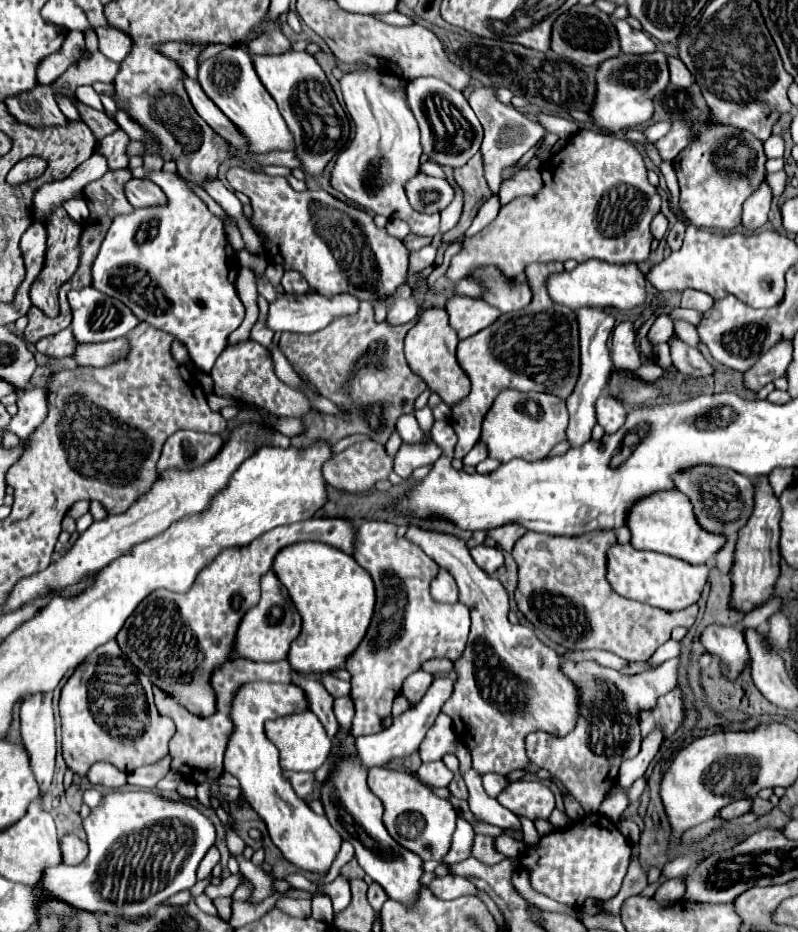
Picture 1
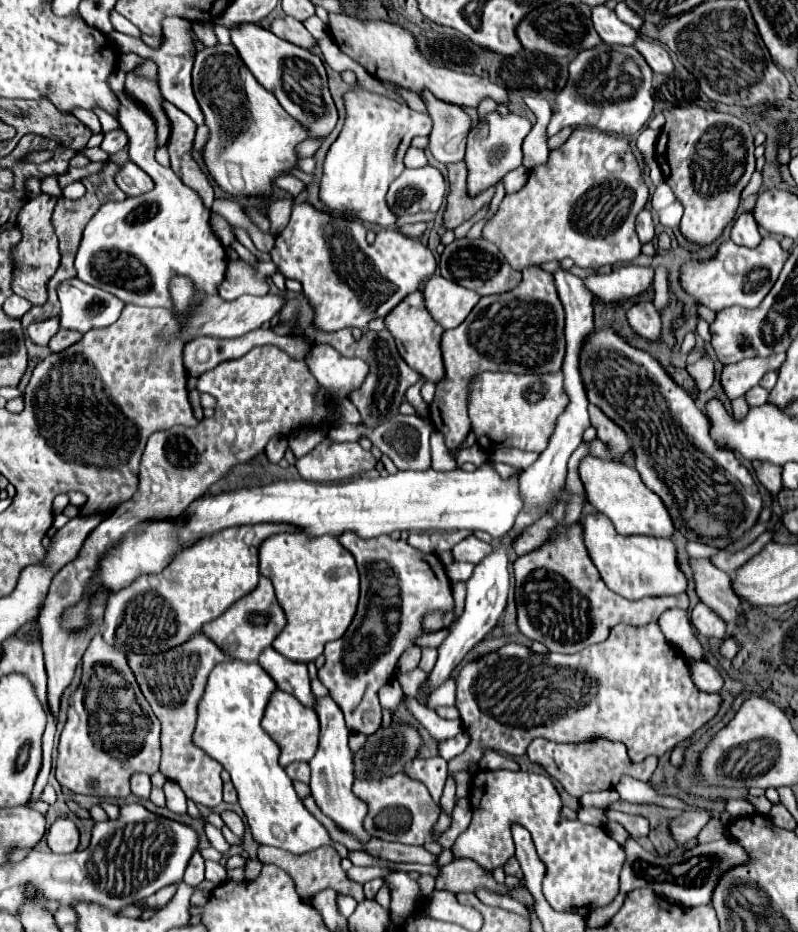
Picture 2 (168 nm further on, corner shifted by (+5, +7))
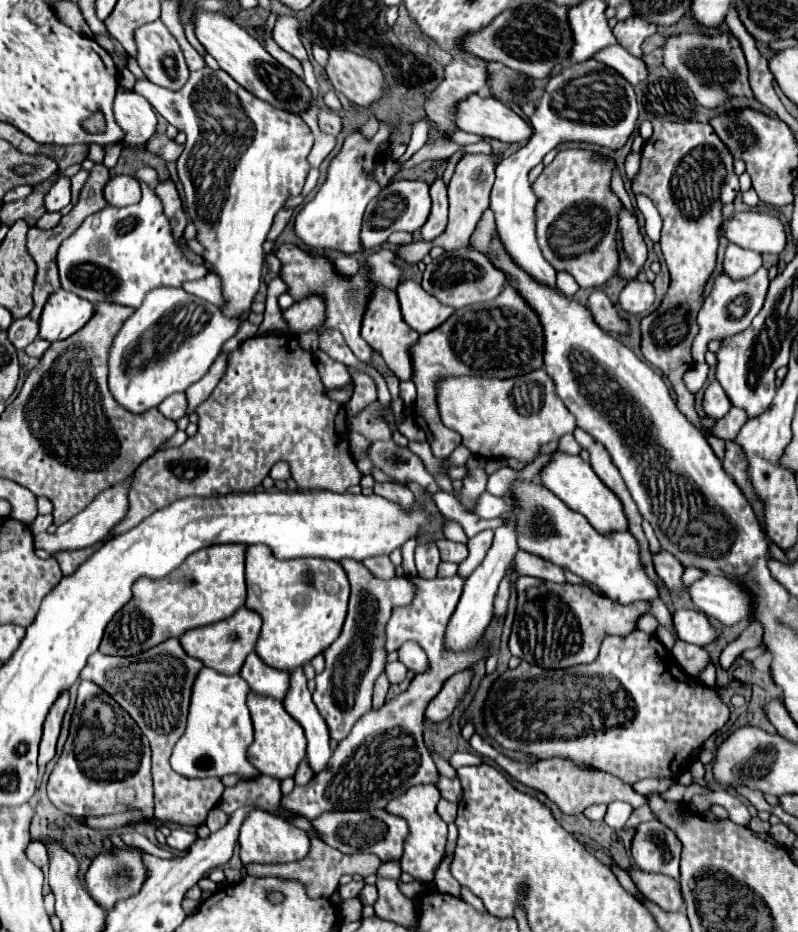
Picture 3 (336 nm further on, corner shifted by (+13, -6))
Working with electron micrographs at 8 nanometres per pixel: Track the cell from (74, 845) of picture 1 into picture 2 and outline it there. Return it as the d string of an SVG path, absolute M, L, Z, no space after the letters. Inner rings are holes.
M57 819L47 833L47 845L53 853L73 853L79 845L79 831L71 819Z

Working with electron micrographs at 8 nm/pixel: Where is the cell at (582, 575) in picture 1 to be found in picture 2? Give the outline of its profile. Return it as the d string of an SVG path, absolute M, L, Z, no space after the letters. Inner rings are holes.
M579 523L571 525L569 531L559 525L553 541L513 563L513 573L519 631L555 653L579 653L589 645L603 643L617 623L641 627L657 621L665 609L689 607L685 593L643 597L639 601L629 601L617 593L611 593L603 579L599 579L599 573L583 547Z

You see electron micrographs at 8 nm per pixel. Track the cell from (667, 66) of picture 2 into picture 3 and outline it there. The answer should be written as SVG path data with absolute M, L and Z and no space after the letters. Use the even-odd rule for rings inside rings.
M619 44L605 48L601 52L595 54L595 60L615 68L623 78L627 78L627 82L631 82L633 86L637 86L639 82L647 80L649 76L649 68L641 58L635 58L633 54L629 54L625 48L621 48Z

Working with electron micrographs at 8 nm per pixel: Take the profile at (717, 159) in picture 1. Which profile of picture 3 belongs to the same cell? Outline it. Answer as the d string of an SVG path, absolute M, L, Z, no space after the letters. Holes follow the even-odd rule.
M651 116L653 136L645 142L641 154L641 172L633 180L633 192L647 194L663 218L661 250L671 272L671 286L657 312L641 320L641 352L647 362L659 368L677 394L677 408L695 426L701 418L695 412L695 398L683 384L683 374L693 366L691 342L697 336L697 312L703 304L703 286L715 270L721 208L739 194L739 176L733 170L733 156L715 136L711 124L683 120L665 122Z

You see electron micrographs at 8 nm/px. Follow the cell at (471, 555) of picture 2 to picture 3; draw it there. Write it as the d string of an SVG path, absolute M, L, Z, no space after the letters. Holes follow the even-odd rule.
M445 538L437 542L437 548L441 552L441 560L453 562L453 564L461 564L469 554L465 544L457 544L457 542L451 542L451 540L445 540Z

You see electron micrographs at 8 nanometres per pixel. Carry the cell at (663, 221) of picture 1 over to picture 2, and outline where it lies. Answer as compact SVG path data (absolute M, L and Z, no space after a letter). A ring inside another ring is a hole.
M643 209L643 211L637 215L635 229L637 229L637 235L639 235L641 245L653 241L653 237L655 237L655 225L653 225L653 217L651 217L651 213L649 213L647 209Z

